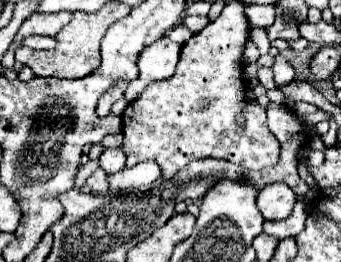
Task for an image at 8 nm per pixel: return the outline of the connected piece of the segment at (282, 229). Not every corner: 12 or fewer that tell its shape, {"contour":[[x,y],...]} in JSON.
{"contour":[[296,202],[288,220],[266,222],[264,232],[278,240],[302,232],[306,204]]}

